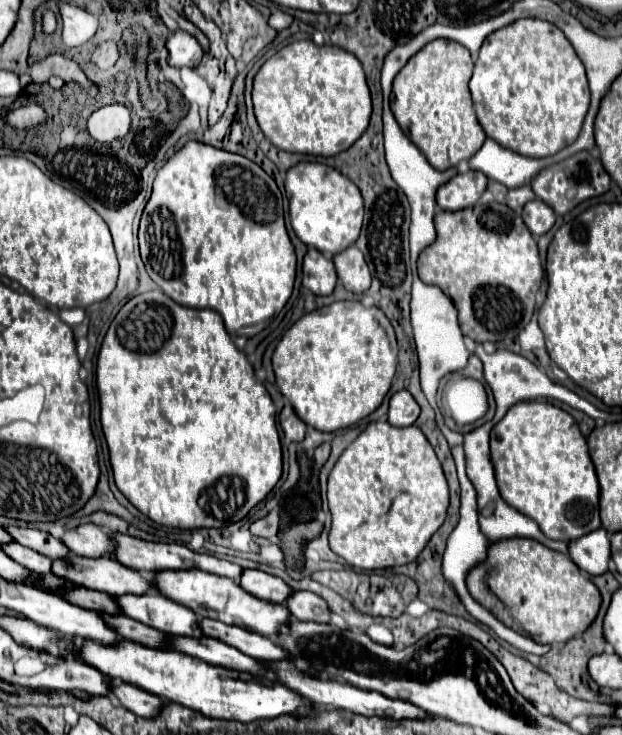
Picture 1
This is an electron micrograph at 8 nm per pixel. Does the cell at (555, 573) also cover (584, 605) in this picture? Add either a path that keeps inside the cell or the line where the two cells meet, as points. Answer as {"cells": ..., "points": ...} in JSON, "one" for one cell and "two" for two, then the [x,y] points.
{"cells":"one","points":[[569,590],[583,602]]}

